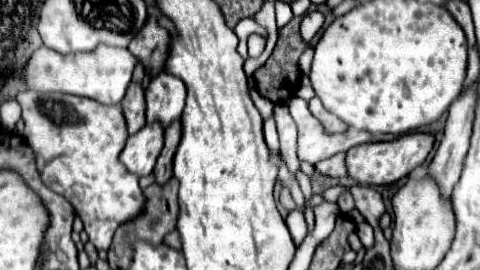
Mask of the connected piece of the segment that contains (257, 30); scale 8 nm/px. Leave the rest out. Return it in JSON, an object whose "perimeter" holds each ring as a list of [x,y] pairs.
{"perimeter":[[[244,17],[244,19],[240,19],[240,23],[234,27],[234,33],[238,35],[238,39],[240,39],[240,45],[238,45],[238,53],[246,59],[248,57],[248,47],[246,47],[246,41],[248,41],[248,37],[250,35],[260,35],[260,37],[268,37],[268,33],[266,33],[266,29],[262,27],[262,25],[258,25],[252,17]]]}

